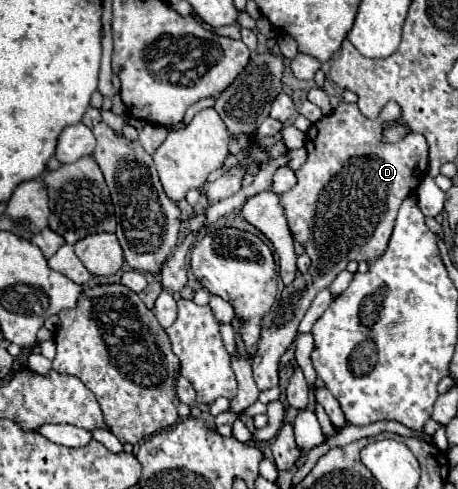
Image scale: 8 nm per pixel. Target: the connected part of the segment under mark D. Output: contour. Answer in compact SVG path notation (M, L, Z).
M389 101L376 119L366 119L358 105L340 103L332 115L308 129L308 161L296 171L298 183L282 195L282 205L290 231L312 259L312 267L284 287L280 301L262 319L256 353L250 357L254 381L260 391L278 385L278 361L294 341L298 323L316 293L330 287L336 275L346 269L348 261L356 259L370 263L386 251L402 201L426 177L428 141L422 135L408 133L396 143L386 143L382 139L383 124L400 115L400 106L394 101Z

